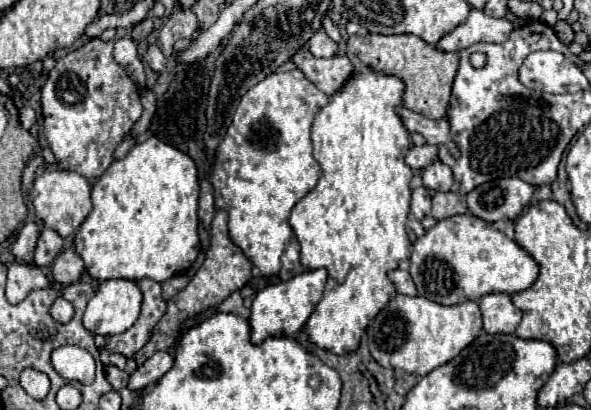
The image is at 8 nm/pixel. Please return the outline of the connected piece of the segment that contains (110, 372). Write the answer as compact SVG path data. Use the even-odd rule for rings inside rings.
M112 364L106 366L106 378L108 378L108 382L112 384L114 390L120 390L120 388L124 388L128 384L128 374L124 370L112 366Z

